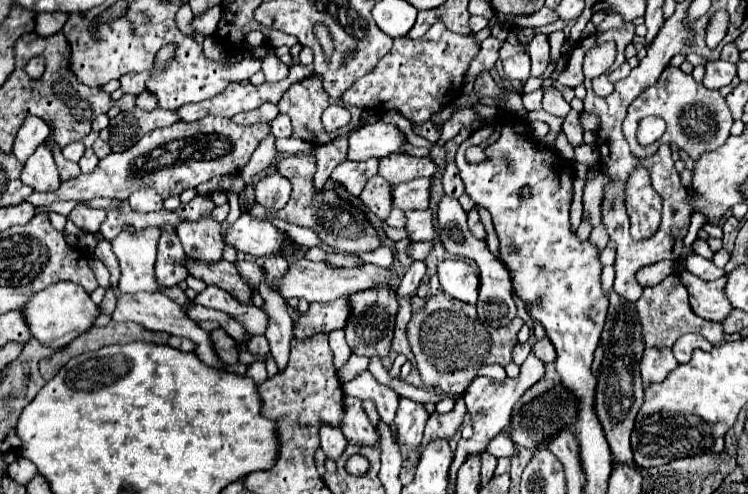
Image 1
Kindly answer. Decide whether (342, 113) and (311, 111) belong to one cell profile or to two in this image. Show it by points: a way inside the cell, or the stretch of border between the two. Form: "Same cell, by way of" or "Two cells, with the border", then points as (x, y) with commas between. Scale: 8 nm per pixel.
Two cells, with the border (330, 106), (322, 114), (322, 124), (328, 132), (337, 131)

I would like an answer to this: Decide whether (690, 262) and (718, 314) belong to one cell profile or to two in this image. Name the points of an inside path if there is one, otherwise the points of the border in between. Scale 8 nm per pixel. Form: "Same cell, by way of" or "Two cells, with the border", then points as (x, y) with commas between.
Two cells, with the border (687, 272), (692, 273), (695, 277), (699, 277), (699, 279), (702, 279), (703, 281), (715, 281), (715, 279), (720, 279), (721, 277), (725, 276)

